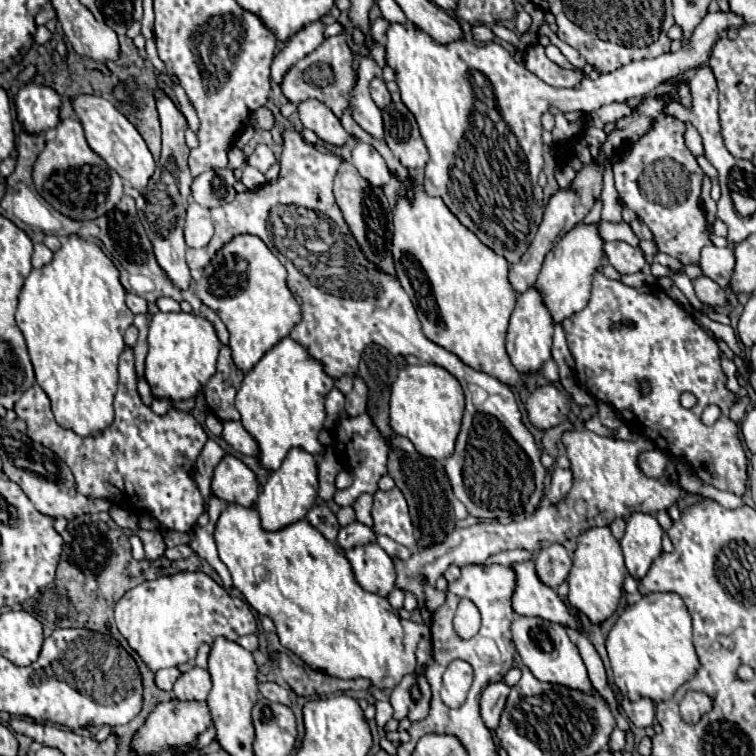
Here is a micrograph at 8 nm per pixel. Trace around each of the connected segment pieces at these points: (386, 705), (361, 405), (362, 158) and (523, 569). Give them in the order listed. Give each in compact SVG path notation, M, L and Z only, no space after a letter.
M376 702L376 724L378 724L378 728L384 730L386 722L392 720L392 712L394 710L392 710L390 702Z
M356 376L354 378L354 390L346 396L346 412L350 416L358 416L358 414L366 412L366 402L368 402L366 382L360 376Z
M356 140L352 148L352 164L374 186L384 186L390 182L390 170L384 158L378 154L376 148L362 140Z
M524 562L524 564L512 564L516 570L516 592L512 598L512 608L516 614L522 616L538 616L548 622L556 622L564 628L572 628L578 634L586 636L586 630L582 626L580 616L572 614L568 606L558 598L558 594L552 588L546 588L536 572L534 572L534 562Z

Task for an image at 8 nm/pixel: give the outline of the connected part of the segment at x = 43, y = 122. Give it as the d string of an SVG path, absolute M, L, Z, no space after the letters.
M26 84L16 96L16 112L24 130L30 134L40 134L44 130L56 128L60 120L62 96L50 86Z

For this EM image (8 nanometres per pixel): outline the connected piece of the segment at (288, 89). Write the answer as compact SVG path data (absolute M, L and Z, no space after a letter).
M338 34L338 36L326 38L314 52L310 52L302 60L298 60L296 66L292 66L286 72L280 88L282 88L282 94L292 104L300 104L302 100L316 98L316 100L324 102L336 116L340 116L346 110L346 92L350 88L350 82L352 82L350 44L344 34Z

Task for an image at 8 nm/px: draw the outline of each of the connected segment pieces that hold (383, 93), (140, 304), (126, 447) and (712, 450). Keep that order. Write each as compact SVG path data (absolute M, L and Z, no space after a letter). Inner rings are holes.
M375 77L370 83L369 90L371 98L378 108L384 108L386 104L390 104L390 92L382 77Z
M128 292L126 294L126 306L134 312L134 314L146 314L146 300L138 294L132 294Z
M126 346L122 356L120 356L118 372L120 372L120 380L118 380L118 392L114 398L116 416L114 416L114 422L106 430L102 430L100 434L92 434L92 436L82 438L82 436L74 434L72 430L62 428L54 420L46 392L38 384L28 388L20 396L20 400L14 406L14 412L22 422L26 422L26 436L30 436L34 442L40 442L46 448L50 448L56 456L60 456L70 466L72 474L76 478L78 490L84 496L110 500L112 504L116 504L124 510L130 510L130 512L142 510L144 514L152 516L158 524L162 524L164 530L176 530L176 532L190 534L192 528L196 526L196 520L206 510L206 502L204 502L200 488L194 480L194 464L196 464L196 458L208 440L208 434L204 432L204 428L198 424L198 420L190 412L170 408L164 416L158 416L152 412L150 406L146 406L142 402L142 398L136 390L134 350L130 346Z
M594 272L588 306L582 312L570 316L570 320L564 320L562 328L570 354L576 362L576 380L586 386L594 398L614 406L630 430L652 440L668 456L684 456L694 468L694 474L704 484L712 484L718 490L728 490L742 496L748 478L746 454L738 438L738 426L728 418L728 410L736 398L726 390L726 376L720 368L720 348L716 340L706 334L682 306L678 306L662 288L658 288L656 296L650 288L630 288L620 280L608 280L602 276L602 272ZM642 378L650 380L652 384L648 396L638 392L638 382ZM684 390L698 398L698 404L690 410L680 406L680 394ZM710 404L716 404L722 410L722 416L716 420L716 424L706 426L700 416Z

